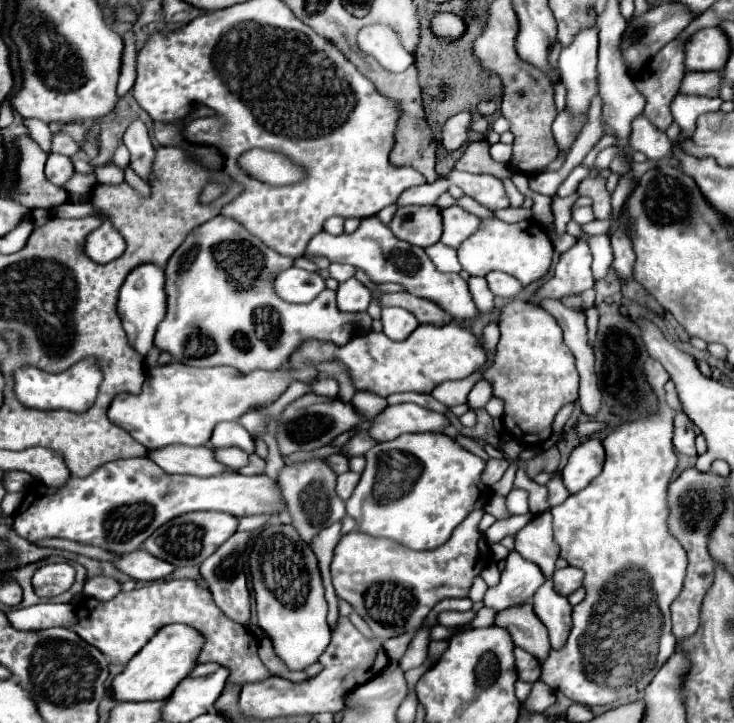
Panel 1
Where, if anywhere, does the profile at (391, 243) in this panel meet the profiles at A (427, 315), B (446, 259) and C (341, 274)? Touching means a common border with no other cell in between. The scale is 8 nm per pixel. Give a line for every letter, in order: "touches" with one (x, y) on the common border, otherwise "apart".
A: touches (430, 301)
B: touches (435, 264)
C: touches (345, 263)

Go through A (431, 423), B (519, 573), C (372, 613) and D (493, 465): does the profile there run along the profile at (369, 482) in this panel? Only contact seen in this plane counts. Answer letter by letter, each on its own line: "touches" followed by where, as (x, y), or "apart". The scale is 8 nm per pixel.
A: touches (411, 433)
B: apart
C: touches (412, 547)
D: touches (481, 478)

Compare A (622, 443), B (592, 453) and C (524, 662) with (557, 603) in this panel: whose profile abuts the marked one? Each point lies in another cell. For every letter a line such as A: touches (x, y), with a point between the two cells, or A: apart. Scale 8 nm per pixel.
A: touches (569, 632)
B: apart
C: apart

